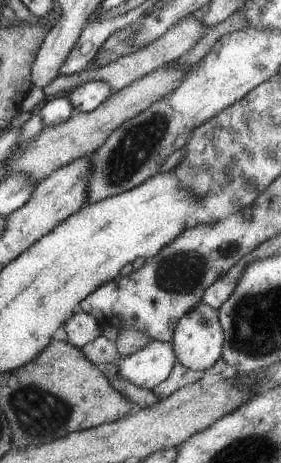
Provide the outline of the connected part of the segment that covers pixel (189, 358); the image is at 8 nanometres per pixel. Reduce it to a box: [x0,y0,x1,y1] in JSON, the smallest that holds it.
[171,303,224,371]

